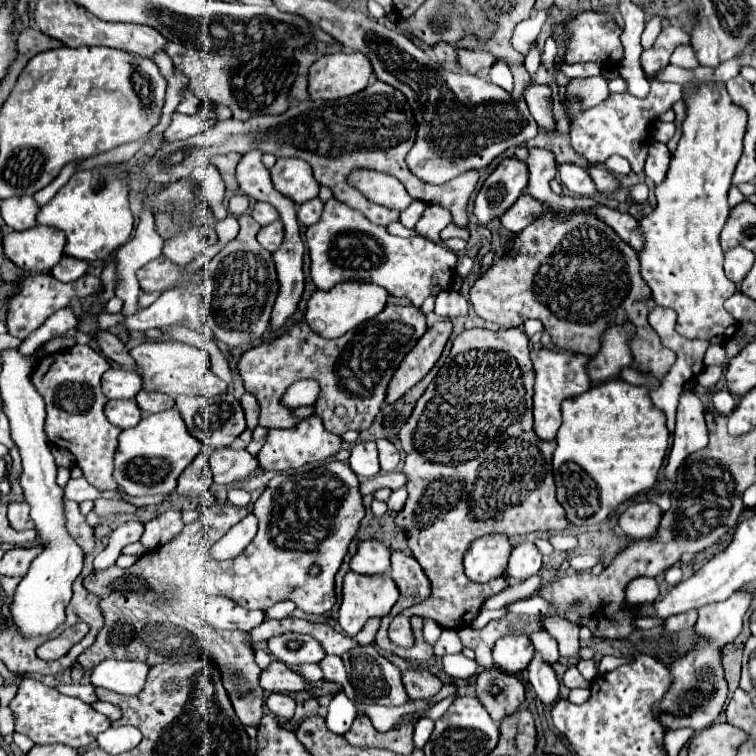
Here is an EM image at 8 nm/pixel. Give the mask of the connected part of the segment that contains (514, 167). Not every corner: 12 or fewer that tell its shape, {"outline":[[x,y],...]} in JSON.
{"outline":[[504,158],[474,200],[474,216],[488,226],[526,186],[526,166]]}

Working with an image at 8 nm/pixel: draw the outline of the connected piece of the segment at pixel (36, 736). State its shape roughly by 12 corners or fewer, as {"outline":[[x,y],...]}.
{"outline":[[22,676],[8,704],[34,744],[90,746],[110,720]]}

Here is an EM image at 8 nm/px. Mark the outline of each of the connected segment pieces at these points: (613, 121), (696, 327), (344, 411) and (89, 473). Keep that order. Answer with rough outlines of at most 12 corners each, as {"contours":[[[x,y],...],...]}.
{"contours":[[[650,82],[646,98],[610,94],[590,110],[570,108],[578,156],[612,154],[644,170],[652,122],[684,94]],[[688,82],[682,138],[640,220],[640,272],[676,332],[726,344],[718,236],[748,114]],[[388,304],[334,340],[300,322],[244,352],[238,370],[260,426],[298,424],[280,398],[316,378],[330,432],[368,420],[424,332]],[[90,346],[42,356],[50,444],[84,478],[116,488],[120,428],[104,416],[110,362]]]}

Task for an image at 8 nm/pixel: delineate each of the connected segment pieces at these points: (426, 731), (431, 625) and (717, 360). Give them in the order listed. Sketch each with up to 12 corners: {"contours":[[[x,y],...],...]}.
{"contours":[[[420,718],[414,726],[414,746],[428,742],[434,720]],[[424,620],[426,642],[436,644],[442,628],[434,620]],[[710,346],[706,366],[724,366],[724,346]]]}

